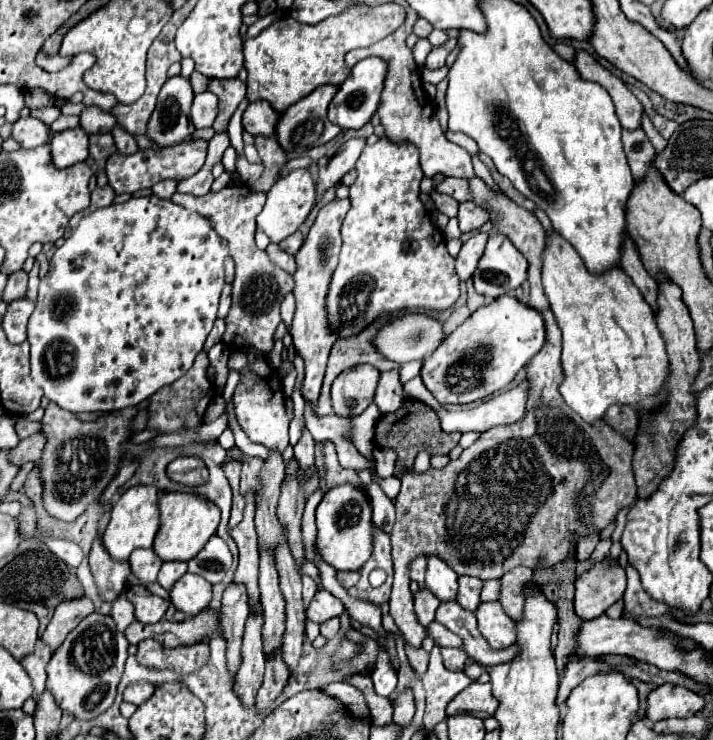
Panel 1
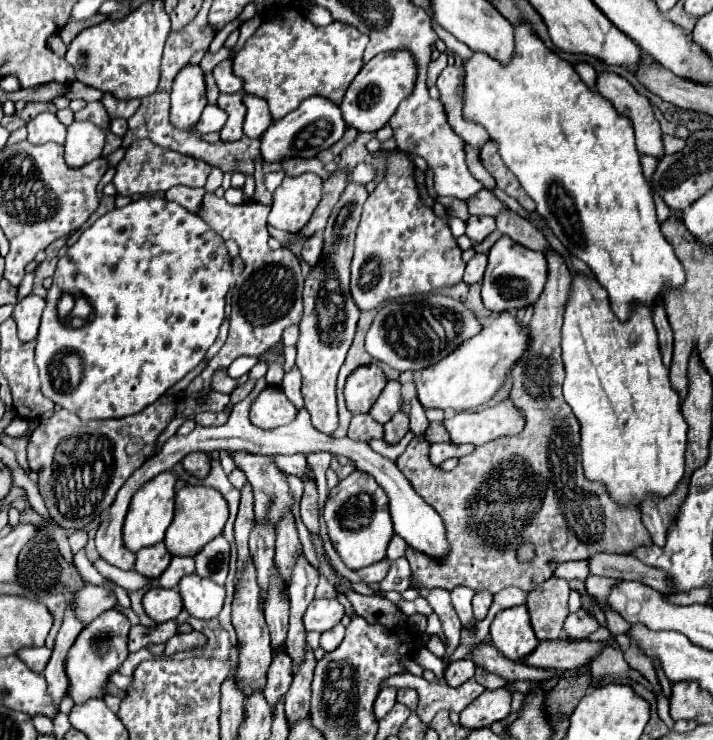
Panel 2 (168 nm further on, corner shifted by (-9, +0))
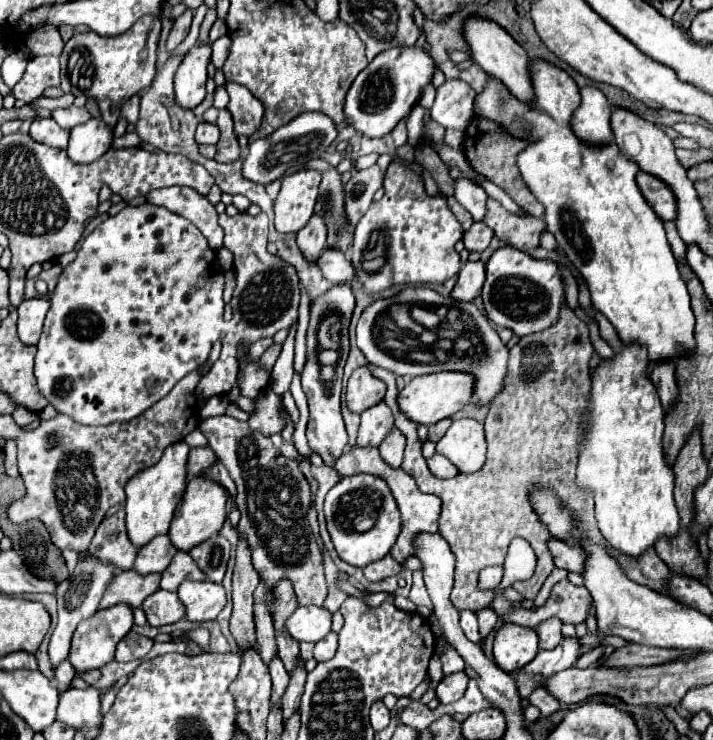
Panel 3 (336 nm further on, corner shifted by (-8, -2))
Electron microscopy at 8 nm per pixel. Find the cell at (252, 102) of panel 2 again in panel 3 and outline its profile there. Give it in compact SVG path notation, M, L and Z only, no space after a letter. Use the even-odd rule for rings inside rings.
M227 82L225 88L231 98L227 104L227 110L231 112L231 116L235 120L235 134L249 138L261 126L263 112L265 112L263 104L247 88L243 88L235 82Z

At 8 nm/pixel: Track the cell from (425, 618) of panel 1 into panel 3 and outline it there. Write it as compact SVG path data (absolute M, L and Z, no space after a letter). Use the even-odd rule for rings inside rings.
M437 654L431 656L431 662L429 662L429 676L431 676L431 688L435 688L439 684L439 680L443 678L443 672L441 672L441 660Z

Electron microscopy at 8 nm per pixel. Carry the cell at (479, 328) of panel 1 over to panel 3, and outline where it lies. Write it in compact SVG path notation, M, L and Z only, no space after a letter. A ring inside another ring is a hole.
M439 372L439 374L425 374L413 378L401 392L399 392L399 408L417 424L435 424L443 418L453 416L455 412L463 410L471 396L475 394L475 376L471 372Z

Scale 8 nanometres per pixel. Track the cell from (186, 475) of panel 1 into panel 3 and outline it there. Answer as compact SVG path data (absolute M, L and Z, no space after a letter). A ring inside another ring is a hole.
M191 448L187 458L187 474L189 476L207 476L211 466L217 462L217 456L211 448Z

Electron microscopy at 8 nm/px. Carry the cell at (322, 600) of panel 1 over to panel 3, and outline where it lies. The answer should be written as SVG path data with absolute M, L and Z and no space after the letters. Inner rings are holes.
M299 606L285 626L297 642L319 642L331 632L331 612L323 606Z

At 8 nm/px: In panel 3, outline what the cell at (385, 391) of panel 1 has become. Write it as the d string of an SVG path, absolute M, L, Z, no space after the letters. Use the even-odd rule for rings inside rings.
M385 402L375 404L373 408L361 414L357 446L379 446L391 426L393 426L393 414L387 408L387 404Z

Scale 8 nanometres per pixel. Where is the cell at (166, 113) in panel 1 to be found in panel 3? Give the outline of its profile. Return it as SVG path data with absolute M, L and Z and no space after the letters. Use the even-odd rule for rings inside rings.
M199 46L199 48L191 48L183 58L175 74L177 106L191 110L203 102L209 56L211 56L211 46Z

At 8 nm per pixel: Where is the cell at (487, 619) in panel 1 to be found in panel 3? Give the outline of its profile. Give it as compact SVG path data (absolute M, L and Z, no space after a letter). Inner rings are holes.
M503 624L495 634L493 642L495 664L505 672L523 668L535 658L537 652L539 642L533 628L523 628L519 624Z

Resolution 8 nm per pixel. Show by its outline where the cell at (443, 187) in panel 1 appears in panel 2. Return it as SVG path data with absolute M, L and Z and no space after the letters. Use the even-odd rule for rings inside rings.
M480 190L474 198L468 200L468 208L472 216L492 216L496 218L498 214L506 212L508 208L488 190Z

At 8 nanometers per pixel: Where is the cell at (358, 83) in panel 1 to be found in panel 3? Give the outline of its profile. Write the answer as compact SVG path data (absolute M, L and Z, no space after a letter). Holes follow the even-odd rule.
M389 48L375 56L369 66L355 78L345 98L345 118L355 130L369 138L389 134L397 122L409 116L413 104L419 102L425 84L435 70L433 58L419 48Z

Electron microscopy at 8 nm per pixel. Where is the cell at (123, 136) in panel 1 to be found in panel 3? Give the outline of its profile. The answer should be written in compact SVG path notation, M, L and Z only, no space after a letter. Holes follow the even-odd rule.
M143 16L133 28L119 36L99 36L97 32L75 34L63 48L61 54L61 88L63 92L87 90L89 96L97 98L101 118L114 127L119 120L119 108L131 96L147 90L157 74L157 42L161 34L159 16Z

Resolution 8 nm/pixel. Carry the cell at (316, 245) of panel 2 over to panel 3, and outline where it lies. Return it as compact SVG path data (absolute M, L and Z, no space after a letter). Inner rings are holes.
M325 248L321 256L317 258L317 266L323 272L323 276L333 282L333 284L343 284L343 282L353 282L355 280L355 270L343 252L337 248Z

